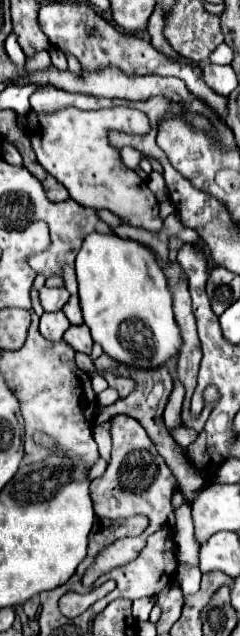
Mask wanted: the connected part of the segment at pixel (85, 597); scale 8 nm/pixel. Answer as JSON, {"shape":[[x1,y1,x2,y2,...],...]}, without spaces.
{"shape":[[107,580,105,584,101,584,99,588,87,592,87,594,77,594,77,592,67,592,61,600,59,600,59,608,65,616,69,618,75,618,79,614,83,614,93,602,97,602,99,598,107,596,111,590,113,590,113,580]]}

